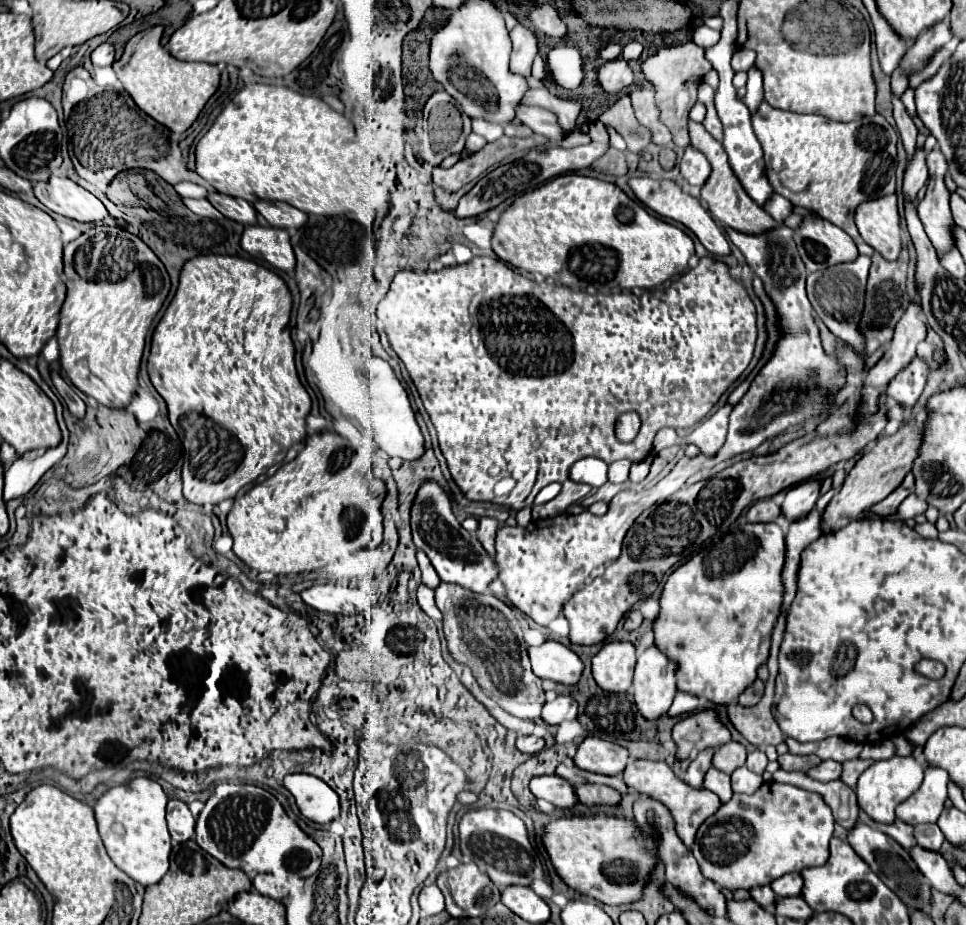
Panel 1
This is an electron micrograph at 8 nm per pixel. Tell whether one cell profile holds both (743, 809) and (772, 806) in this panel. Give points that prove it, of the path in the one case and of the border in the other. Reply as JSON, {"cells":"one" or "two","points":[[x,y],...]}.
{"cells":"one","points":[[760,823]]}

